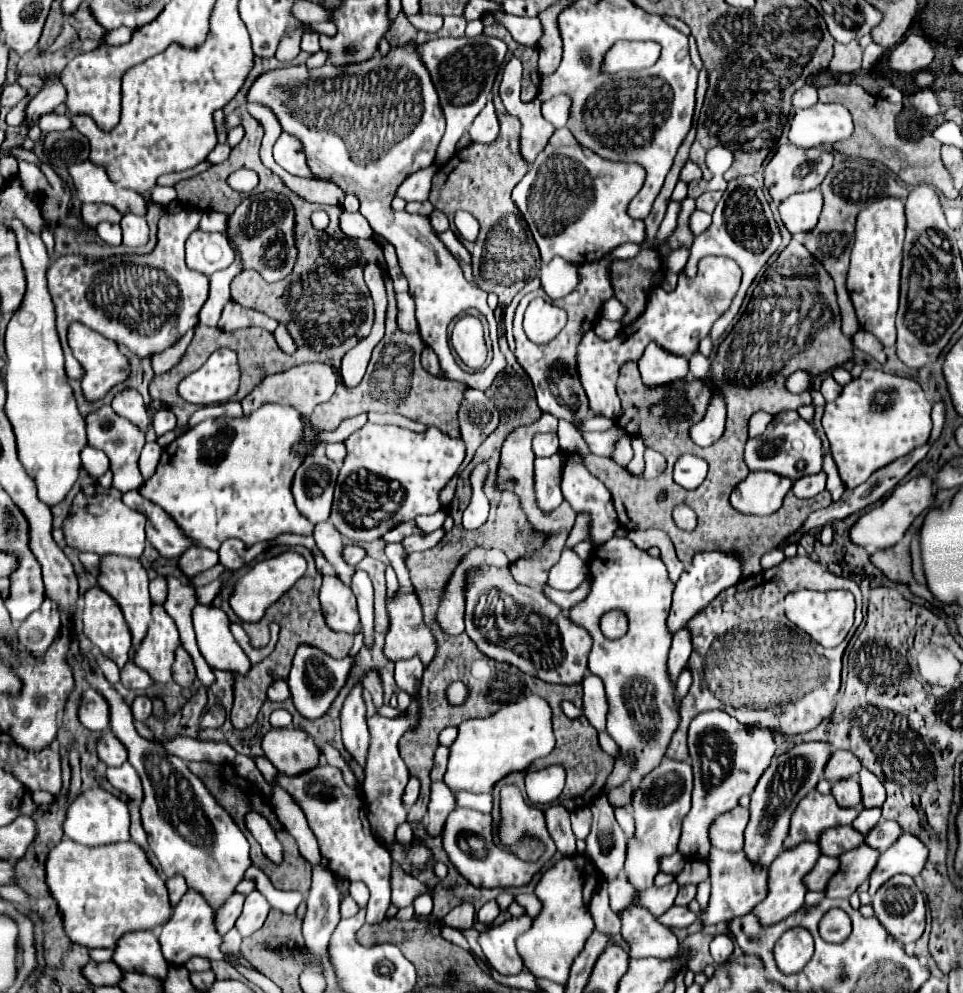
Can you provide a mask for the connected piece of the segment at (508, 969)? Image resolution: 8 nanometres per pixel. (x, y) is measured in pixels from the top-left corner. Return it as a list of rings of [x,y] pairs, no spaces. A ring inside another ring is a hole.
[[[529,915],[511,917],[505,923],[491,927],[487,933],[481,933],[479,945],[491,963],[501,975],[517,975],[523,971],[523,961],[515,949],[515,937],[525,933],[531,925]]]

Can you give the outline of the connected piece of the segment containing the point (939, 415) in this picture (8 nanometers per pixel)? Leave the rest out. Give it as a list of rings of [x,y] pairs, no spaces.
[[[935,403],[933,411],[931,411],[931,419],[933,419],[933,429],[931,429],[931,437],[929,437],[929,445],[933,445],[937,441],[937,437],[941,435],[943,429],[943,421],[945,421],[945,409],[943,403]]]

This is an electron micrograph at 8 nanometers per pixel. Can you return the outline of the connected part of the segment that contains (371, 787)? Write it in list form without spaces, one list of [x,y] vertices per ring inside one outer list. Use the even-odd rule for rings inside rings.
[[[413,695],[413,705],[407,709],[405,717],[390,719],[376,714],[367,719],[371,743],[368,751],[363,786],[366,803],[365,809],[367,809],[367,819],[371,823],[373,835],[385,847],[395,839],[397,827],[407,821],[407,809],[401,803],[401,793],[403,793],[403,789],[405,789],[405,785],[409,781],[409,775],[407,775],[405,763],[399,759],[397,741],[399,741],[399,737],[405,731],[409,731],[409,729],[413,729],[417,725],[417,719],[419,719],[419,707],[417,707],[417,697],[415,695]]]

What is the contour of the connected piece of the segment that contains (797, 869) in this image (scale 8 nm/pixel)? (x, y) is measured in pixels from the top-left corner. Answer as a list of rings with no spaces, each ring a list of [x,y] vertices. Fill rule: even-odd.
[[[799,843],[797,847],[793,849],[785,849],[771,865],[769,865],[769,871],[767,871],[767,897],[751,911],[759,923],[763,927],[769,927],[769,925],[775,925],[779,921],[783,921],[787,915],[795,913],[801,905],[803,905],[803,897],[807,893],[805,885],[801,883],[803,875],[813,869],[813,863],[817,861],[819,857],[819,851],[817,851],[817,843]]]

